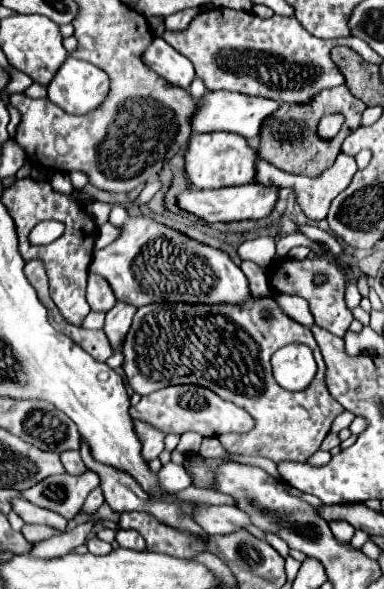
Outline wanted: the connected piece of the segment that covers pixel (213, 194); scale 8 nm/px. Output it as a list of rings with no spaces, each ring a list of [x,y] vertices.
[[[251,183],[251,185],[239,185],[239,187],[227,187],[227,189],[187,189],[185,193],[179,195],[179,207],[209,221],[243,221],[243,219],[265,219],[275,203],[277,203],[277,187],[265,187],[261,183]]]

